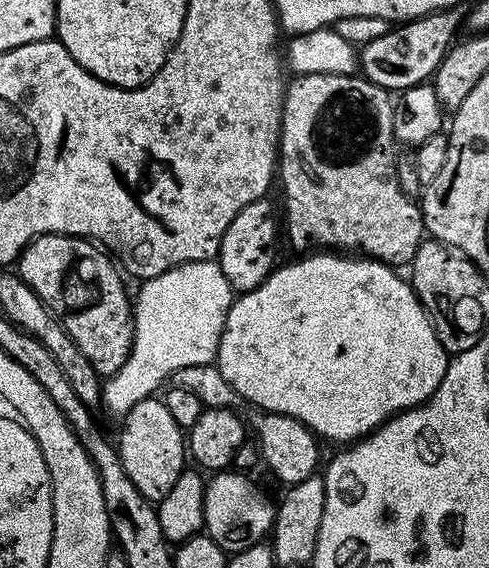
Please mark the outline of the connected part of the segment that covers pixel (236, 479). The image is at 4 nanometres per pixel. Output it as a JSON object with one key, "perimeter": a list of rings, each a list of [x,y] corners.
{"perimeter":[[[216,472],[204,488],[204,530],[225,552],[239,552],[269,537],[274,506],[244,472]]]}

